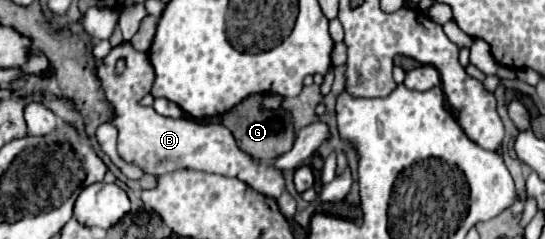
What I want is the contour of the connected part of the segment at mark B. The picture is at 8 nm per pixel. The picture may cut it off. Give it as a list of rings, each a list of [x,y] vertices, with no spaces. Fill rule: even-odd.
[[[123,42],[121,46],[111,50],[111,54],[99,66],[97,76],[101,80],[101,86],[107,94],[109,104],[113,106],[113,112],[115,112],[113,124],[117,126],[121,134],[119,154],[127,162],[141,166],[147,174],[153,174],[153,176],[191,168],[191,170],[239,178],[269,198],[279,198],[281,192],[285,190],[283,172],[275,172],[271,164],[265,164],[255,160],[253,156],[247,156],[247,152],[243,152],[237,146],[231,130],[225,128],[223,124],[201,124],[191,118],[173,120],[173,118],[159,116],[153,108],[143,108],[139,104],[139,98],[147,94],[147,88],[151,88],[155,74],[153,74],[149,56],[145,52],[135,52],[135,48],[129,42]],[[117,60],[125,62],[125,70],[121,74],[115,72]]]

